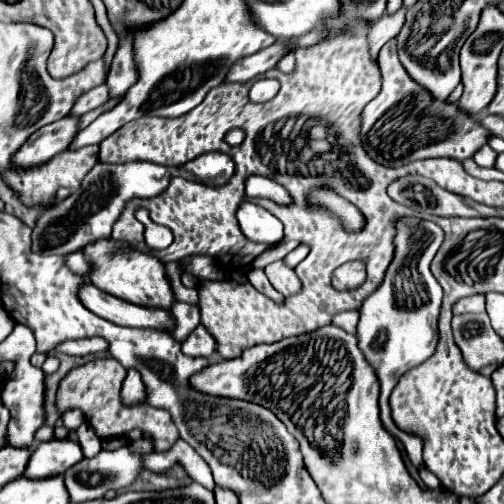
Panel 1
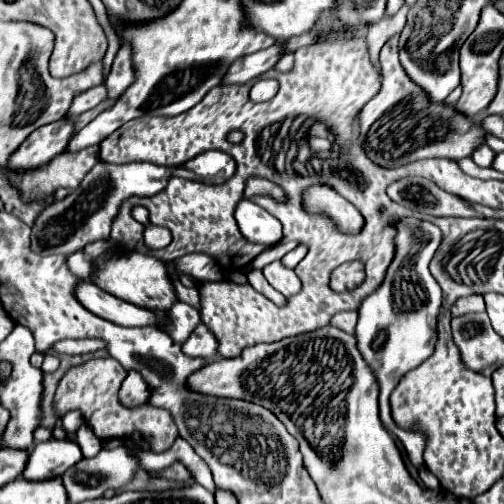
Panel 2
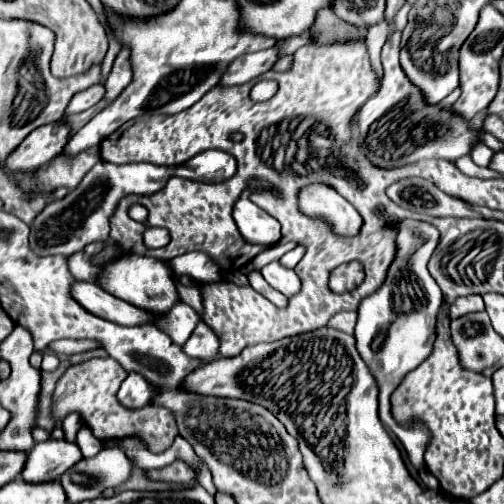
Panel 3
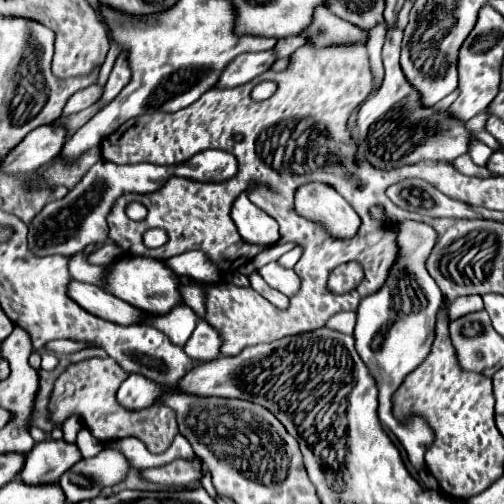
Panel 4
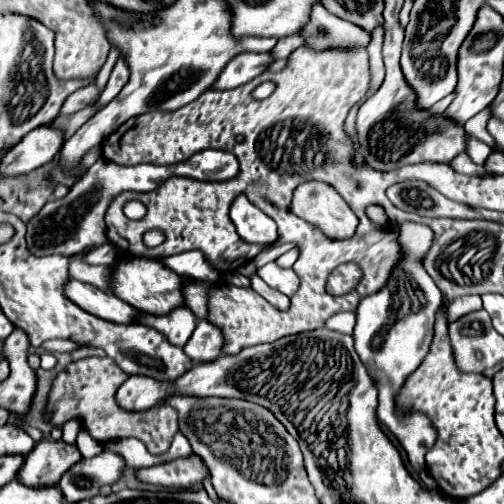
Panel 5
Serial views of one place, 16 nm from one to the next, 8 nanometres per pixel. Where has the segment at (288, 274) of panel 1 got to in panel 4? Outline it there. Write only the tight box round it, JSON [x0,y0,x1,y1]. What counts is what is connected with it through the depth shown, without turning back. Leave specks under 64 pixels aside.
[258,262,300,294]

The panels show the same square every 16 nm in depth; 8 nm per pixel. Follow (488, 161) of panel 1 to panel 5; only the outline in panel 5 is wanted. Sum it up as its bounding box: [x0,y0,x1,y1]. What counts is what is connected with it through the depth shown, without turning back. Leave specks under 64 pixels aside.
[466,136,492,164]

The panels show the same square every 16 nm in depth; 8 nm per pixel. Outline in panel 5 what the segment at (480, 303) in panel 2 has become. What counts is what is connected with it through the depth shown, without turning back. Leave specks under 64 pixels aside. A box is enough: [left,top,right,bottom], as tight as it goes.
[446,296,482,322]

